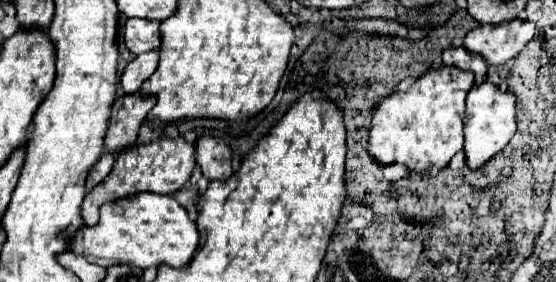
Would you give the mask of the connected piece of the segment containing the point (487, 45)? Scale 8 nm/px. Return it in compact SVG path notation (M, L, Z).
M518 18L496 26L482 24L466 34L464 48L480 54L486 64L500 66L518 56L518 52L534 38L534 32L534 22Z

